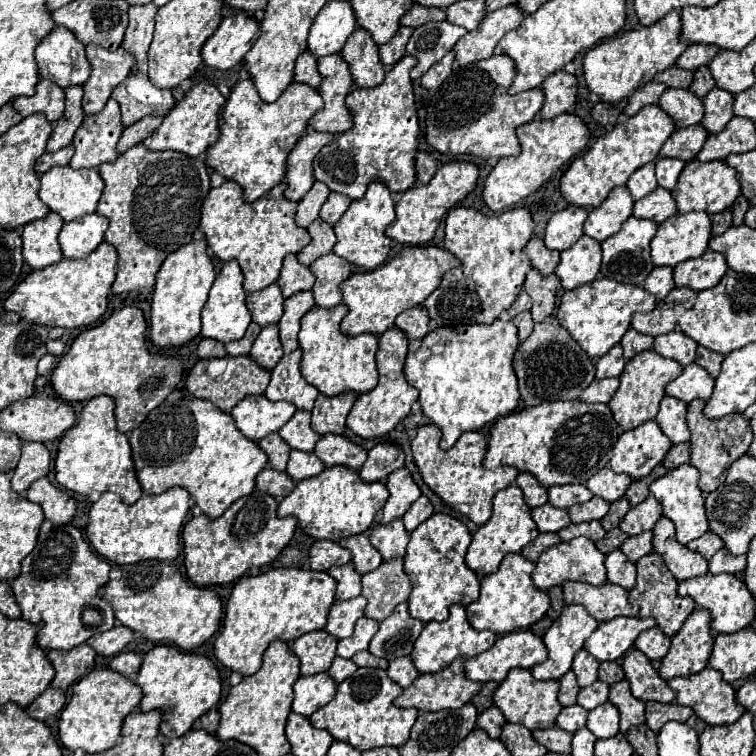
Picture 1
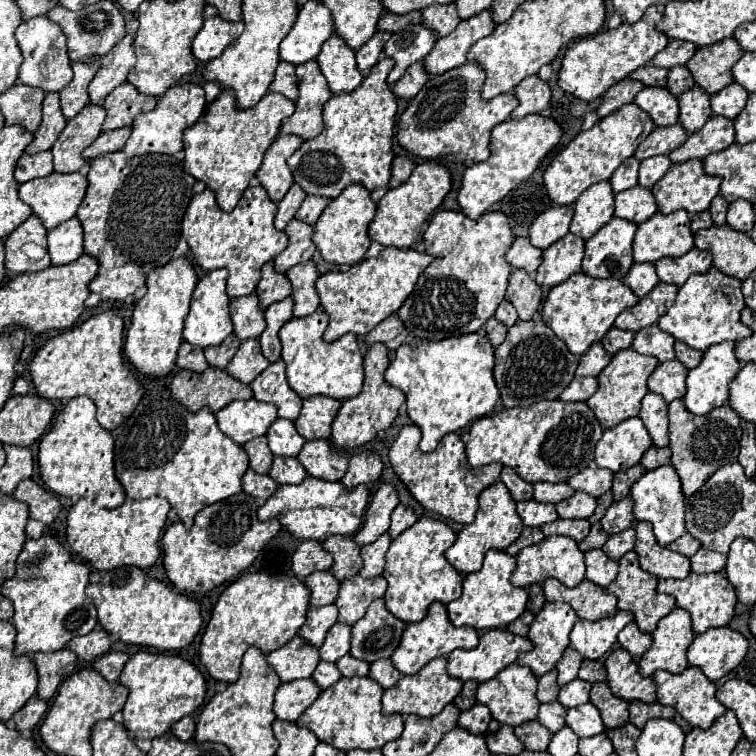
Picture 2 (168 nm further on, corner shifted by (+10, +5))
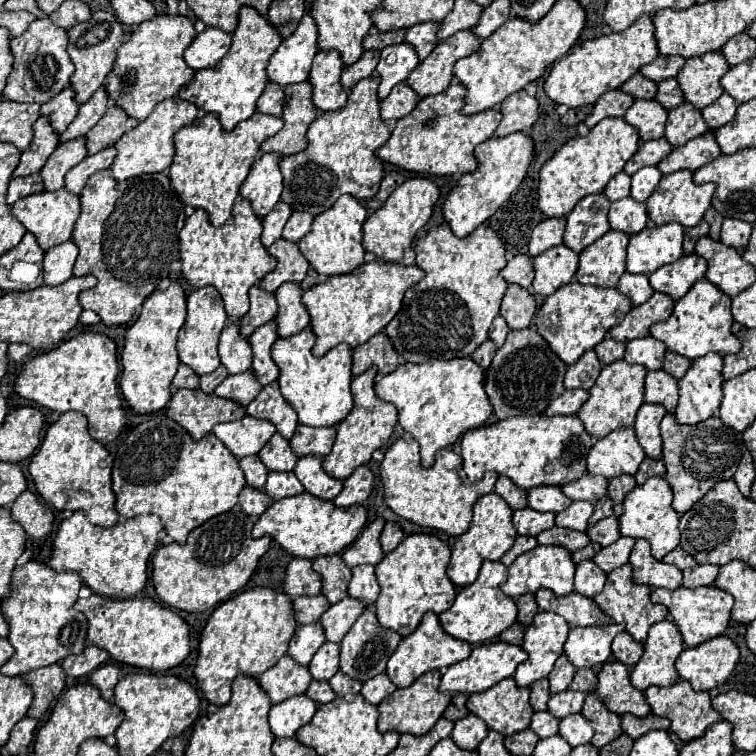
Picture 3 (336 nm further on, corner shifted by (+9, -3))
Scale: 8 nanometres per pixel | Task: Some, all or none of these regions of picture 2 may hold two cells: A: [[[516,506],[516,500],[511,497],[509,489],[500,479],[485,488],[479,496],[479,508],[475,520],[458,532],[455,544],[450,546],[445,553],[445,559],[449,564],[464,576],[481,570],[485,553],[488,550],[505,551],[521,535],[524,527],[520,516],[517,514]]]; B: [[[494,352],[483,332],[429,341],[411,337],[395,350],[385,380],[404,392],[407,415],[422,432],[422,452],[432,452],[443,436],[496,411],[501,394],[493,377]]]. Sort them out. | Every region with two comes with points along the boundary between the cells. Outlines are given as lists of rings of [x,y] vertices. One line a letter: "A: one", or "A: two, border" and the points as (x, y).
A: one
B: one

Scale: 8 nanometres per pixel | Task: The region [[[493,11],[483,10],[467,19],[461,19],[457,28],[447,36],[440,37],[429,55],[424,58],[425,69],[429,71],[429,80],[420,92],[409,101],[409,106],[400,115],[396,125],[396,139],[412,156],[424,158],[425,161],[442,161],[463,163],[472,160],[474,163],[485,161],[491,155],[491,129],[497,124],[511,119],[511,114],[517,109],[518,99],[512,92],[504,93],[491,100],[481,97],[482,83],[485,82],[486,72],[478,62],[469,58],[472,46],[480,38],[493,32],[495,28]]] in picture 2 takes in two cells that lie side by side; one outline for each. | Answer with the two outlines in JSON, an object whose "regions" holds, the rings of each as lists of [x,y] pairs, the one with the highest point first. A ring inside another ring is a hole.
{"regions":[[[[491,9],[461,19],[457,28],[447,36],[440,37],[429,55],[424,58],[425,69],[429,71],[429,75],[440,75],[468,62],[472,46],[480,38],[491,34],[495,25]]],[[[471,59],[468,62],[465,62],[465,64],[462,64],[461,66],[457,66],[457,68],[452,68],[452,70],[449,70],[443,74],[440,75],[430,75],[428,82],[421,88],[420,92],[415,95],[412,99],[409,101],[409,106],[406,106],[407,108],[402,112],[403,114],[400,115],[398,124],[396,125],[396,139],[403,148],[407,152],[409,152],[412,156],[421,157],[424,158],[425,161],[427,160],[433,160],[433,161],[442,161],[445,160],[446,162],[458,162],[463,163],[467,162],[467,160],[472,160],[474,163],[485,161],[486,158],[489,158],[489,155],[491,155],[491,129],[494,128],[494,126],[497,126],[497,124],[501,124],[502,122],[505,122],[505,120],[511,119],[511,114],[515,109],[517,109],[518,105],[518,99],[515,94],[512,92],[504,93],[499,96],[495,96],[495,98],[491,100],[484,100],[483,97],[481,97],[481,89],[482,89],[482,83],[485,82],[486,78],[486,72],[485,69],[482,69],[480,65],[478,65],[478,62],[472,61]]]]}

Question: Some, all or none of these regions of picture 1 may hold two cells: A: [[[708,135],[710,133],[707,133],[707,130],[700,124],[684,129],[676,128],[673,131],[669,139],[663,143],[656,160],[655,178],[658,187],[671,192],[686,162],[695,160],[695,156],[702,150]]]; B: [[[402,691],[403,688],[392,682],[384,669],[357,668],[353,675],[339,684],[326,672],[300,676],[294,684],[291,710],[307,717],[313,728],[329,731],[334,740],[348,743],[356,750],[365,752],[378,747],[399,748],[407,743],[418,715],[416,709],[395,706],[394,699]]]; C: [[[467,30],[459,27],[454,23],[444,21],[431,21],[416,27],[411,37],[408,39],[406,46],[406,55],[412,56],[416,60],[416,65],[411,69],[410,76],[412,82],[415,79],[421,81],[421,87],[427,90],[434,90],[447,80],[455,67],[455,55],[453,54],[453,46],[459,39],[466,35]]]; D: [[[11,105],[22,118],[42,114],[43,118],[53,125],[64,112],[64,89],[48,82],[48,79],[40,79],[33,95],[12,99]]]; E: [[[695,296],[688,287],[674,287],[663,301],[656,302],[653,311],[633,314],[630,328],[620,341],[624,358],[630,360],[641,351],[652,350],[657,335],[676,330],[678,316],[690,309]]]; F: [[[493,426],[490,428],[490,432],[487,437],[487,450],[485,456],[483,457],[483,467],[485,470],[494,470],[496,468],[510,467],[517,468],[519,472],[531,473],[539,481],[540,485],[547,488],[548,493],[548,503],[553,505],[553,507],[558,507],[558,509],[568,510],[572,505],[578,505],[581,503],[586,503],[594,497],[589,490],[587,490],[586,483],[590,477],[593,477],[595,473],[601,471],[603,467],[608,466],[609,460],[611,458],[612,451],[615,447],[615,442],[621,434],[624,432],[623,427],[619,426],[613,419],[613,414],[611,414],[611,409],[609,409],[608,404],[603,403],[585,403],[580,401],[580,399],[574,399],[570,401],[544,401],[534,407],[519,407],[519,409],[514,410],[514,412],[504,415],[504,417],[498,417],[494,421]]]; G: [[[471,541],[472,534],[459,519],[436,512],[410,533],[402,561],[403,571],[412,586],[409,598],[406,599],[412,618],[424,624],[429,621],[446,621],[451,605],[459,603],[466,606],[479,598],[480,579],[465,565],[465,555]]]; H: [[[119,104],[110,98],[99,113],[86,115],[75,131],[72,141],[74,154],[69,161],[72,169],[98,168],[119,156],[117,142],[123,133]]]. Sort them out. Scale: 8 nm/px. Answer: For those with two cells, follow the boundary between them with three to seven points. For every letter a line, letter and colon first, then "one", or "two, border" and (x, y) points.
A: two, border (658, 158), (676, 157), (685, 162)
B: two, border (337, 684), (332, 698), (308, 718)
C: two, border (451, 50), (437, 60), (420, 78)
D: one
E: two, border (630, 328), (645, 334), (651, 334), (654, 337)
F: two, border (585, 484), (577, 482), (553, 484), (547, 488)
G: one
H: one

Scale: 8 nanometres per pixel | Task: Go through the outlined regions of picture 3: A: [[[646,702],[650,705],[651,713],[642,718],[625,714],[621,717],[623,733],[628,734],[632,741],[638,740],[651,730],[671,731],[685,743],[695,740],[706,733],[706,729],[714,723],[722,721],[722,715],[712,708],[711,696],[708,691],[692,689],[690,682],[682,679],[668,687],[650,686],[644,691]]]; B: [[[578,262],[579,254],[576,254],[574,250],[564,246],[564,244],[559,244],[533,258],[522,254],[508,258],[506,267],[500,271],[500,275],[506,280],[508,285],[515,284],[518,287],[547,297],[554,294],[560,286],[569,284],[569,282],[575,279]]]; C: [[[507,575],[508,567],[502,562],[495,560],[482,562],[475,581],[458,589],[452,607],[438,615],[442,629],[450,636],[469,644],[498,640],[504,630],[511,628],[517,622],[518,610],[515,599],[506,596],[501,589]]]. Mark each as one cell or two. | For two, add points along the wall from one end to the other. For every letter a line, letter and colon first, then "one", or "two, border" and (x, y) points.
A: two, border (651, 713), (653, 712), (656, 715), (665, 717), (670, 722), (671, 730)
B: two, border (532, 258), (533, 278), (530, 289)
C: one

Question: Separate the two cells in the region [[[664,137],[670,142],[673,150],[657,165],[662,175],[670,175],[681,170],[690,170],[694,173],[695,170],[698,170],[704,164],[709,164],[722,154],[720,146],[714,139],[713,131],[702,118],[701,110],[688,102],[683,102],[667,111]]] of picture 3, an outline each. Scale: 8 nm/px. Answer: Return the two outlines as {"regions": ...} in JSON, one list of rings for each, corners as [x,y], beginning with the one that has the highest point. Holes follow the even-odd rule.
{"regions":[[[[688,102],[667,111],[664,137],[672,147],[684,146],[689,140],[711,131],[702,118],[701,110]]],[[[713,131],[689,140],[684,146],[673,147],[672,152],[663,158],[657,168],[662,175],[670,175],[681,170],[695,170],[709,164],[722,154],[714,139]]]]}

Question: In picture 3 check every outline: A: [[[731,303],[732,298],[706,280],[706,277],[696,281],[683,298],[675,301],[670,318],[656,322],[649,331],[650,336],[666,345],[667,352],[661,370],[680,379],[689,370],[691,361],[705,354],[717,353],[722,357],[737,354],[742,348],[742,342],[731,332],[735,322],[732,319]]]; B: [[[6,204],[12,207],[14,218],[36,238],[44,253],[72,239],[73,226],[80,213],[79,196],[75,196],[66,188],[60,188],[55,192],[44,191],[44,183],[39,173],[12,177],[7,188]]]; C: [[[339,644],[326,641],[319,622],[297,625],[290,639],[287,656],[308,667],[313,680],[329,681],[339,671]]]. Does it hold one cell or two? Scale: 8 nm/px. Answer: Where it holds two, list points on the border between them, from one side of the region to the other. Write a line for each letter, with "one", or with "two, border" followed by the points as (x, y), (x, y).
A: two, border (667, 350), (670, 349), (691, 360)
B: two, border (43, 191), (20, 197), (12, 206)
C: two, border (327, 641), (313, 654), (307, 664), (308, 666)

